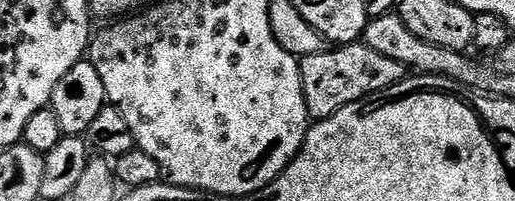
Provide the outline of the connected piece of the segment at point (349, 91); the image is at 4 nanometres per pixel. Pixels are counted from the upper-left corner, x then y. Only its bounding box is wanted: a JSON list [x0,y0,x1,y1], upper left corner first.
[299,42,407,121]

